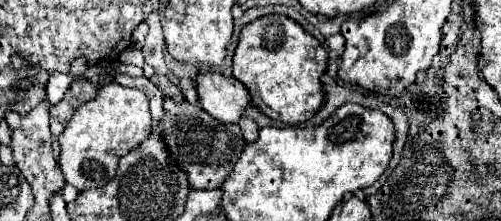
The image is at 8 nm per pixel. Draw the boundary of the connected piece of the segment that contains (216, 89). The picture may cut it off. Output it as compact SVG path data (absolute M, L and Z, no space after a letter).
M200 70L196 82L200 106L220 122L238 124L250 106L250 92L246 86L232 76L228 78L212 70Z

